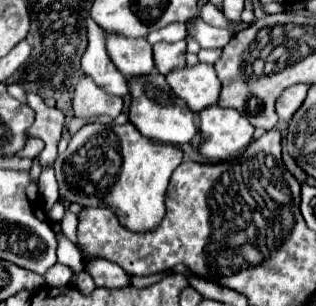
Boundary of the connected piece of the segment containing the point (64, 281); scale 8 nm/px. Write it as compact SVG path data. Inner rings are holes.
M55 263L53 269L49 269L49 273L45 273L46 286L63 287L69 285L69 275L73 277L73 273L71 273L69 267L65 267L65 265L61 263ZM55 281L59 281L59 283L55 283Z

